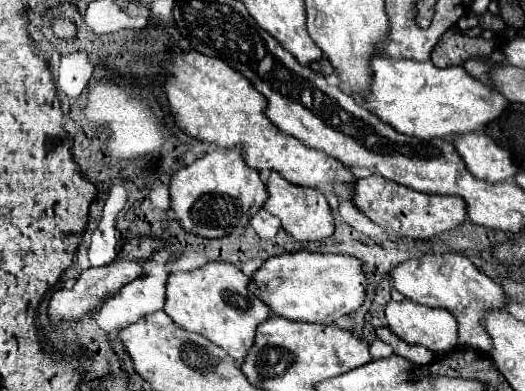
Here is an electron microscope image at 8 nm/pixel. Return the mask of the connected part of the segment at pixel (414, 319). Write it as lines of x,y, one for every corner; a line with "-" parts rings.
403,300
403,302
389,302
385,308
385,316
389,322
389,330
407,344
425,346
433,352
447,352
457,346
459,340
457,322
453,314
449,314
445,308
431,308
431,306
415,304
411,300

